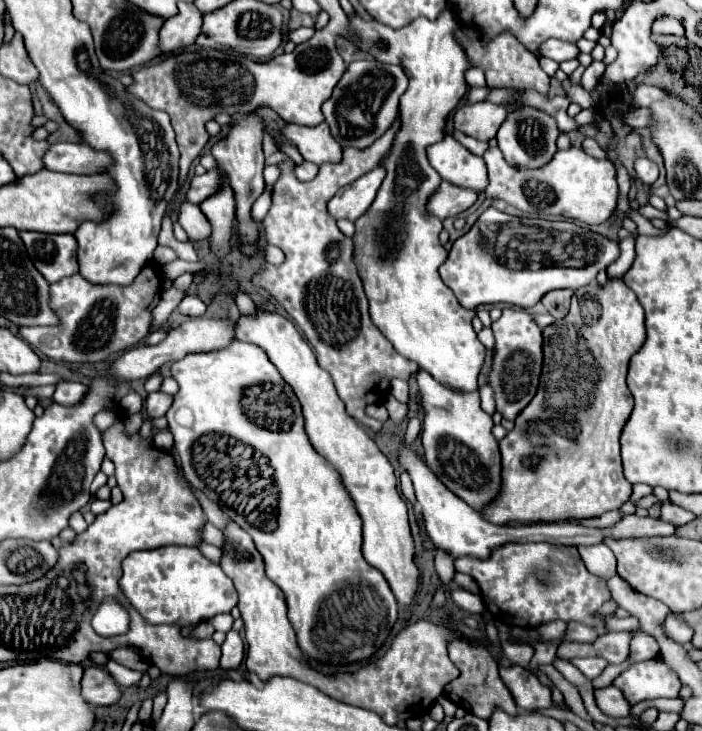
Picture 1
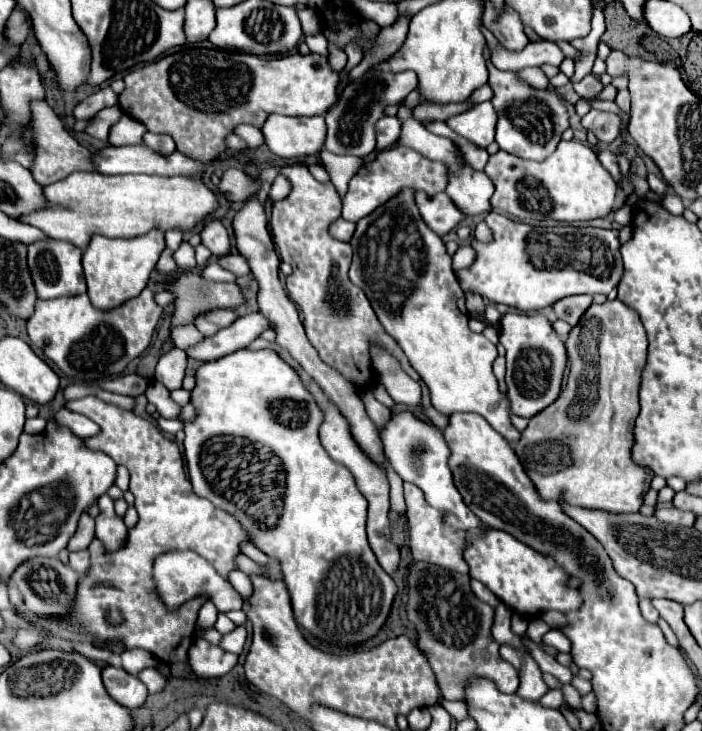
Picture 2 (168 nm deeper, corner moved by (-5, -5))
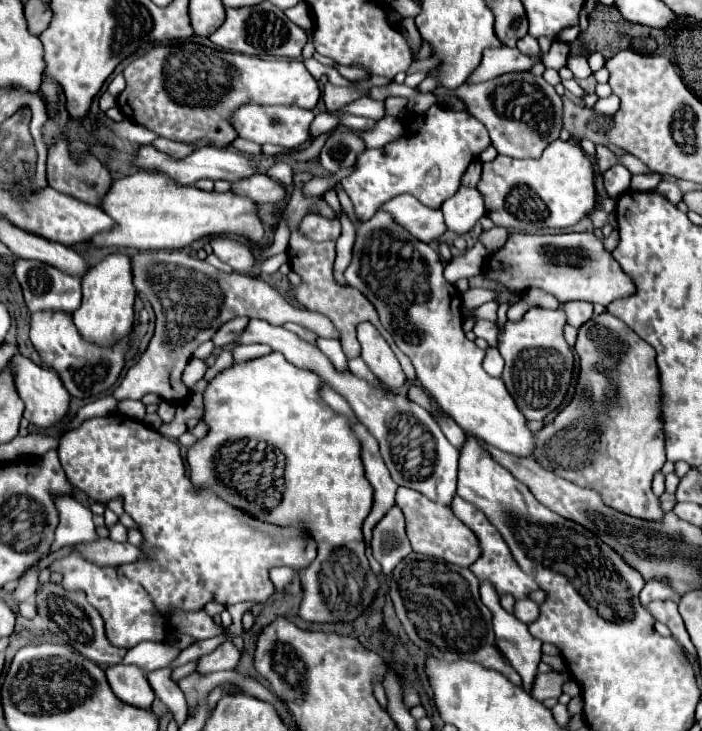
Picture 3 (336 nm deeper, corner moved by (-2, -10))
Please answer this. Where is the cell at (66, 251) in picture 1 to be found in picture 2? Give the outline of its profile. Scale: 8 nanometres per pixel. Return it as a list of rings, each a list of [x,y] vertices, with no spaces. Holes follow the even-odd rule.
[[[36,240],[28,246],[28,266],[34,276],[34,286],[38,290],[38,298],[58,298],[58,296],[74,296],[86,292],[86,282],[82,274],[82,250],[64,240]]]

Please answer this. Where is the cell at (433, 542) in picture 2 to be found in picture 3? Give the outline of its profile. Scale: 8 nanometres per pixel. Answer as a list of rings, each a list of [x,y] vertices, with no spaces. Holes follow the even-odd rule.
[[[407,487],[397,489],[395,503],[405,515],[407,537],[409,537],[415,553],[439,555],[441,559],[447,559],[447,563],[455,563],[455,565],[461,565],[461,567],[469,567],[481,555],[477,535],[473,535],[473,531],[461,519],[455,517],[455,513],[451,511],[449,505],[429,501],[419,491],[413,491],[413,489],[407,489]]]

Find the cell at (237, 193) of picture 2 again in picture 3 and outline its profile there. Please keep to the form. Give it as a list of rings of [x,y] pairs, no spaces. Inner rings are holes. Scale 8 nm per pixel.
[[[255,173],[247,179],[237,181],[233,185],[233,189],[235,189],[235,193],[249,195],[259,205],[263,205],[263,203],[281,203],[287,197],[287,189],[281,183],[277,183],[275,179],[271,179],[267,175],[261,175],[261,173]]]

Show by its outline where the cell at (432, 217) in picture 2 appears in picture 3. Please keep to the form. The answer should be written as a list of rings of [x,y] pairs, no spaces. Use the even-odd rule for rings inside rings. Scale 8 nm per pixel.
[[[411,195],[393,197],[381,205],[381,211],[387,211],[397,225],[401,225],[423,243],[439,239],[447,229],[443,213],[439,209],[429,209]]]

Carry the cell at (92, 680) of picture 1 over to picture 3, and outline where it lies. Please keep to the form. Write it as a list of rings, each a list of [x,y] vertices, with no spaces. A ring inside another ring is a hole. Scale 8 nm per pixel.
[[[119,663],[119,665],[107,667],[105,673],[107,673],[107,681],[111,683],[111,689],[119,699],[123,699],[125,703],[131,703],[133,707],[143,707],[143,709],[151,707],[155,693],[143,669],[139,669],[137,665]]]

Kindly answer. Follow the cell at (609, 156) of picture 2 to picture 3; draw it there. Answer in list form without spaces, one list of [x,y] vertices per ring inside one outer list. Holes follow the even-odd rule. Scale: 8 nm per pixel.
[[[613,165],[611,169],[607,169],[603,173],[603,183],[605,183],[605,191],[609,197],[617,199],[619,195],[623,195],[625,191],[629,191],[629,183],[631,183],[631,173],[627,167],[623,165]]]

